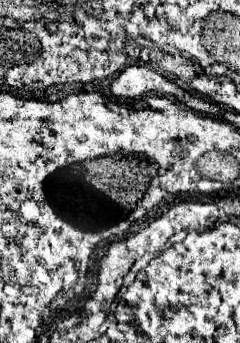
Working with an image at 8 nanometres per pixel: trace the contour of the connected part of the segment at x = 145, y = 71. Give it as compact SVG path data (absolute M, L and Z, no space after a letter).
M145 65L127 67L117 79L113 79L111 93L115 97L139 97L145 93L155 93L155 95L173 95L177 99L185 99L187 95L173 81L169 81L161 73L151 71Z

